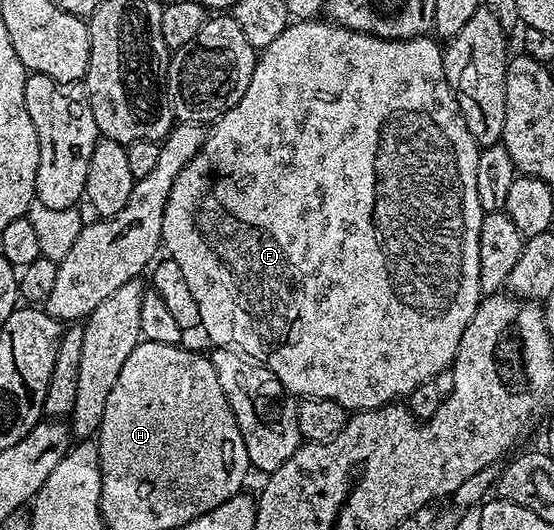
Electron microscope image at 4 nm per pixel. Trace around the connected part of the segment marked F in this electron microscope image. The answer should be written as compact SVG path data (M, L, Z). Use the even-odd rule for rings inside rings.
M324 18L289 23L288 28L282 30L282 34L278 34L278 38L274 38L274 42L270 42L270 46L266 46L257 55L254 74L250 78L250 86L246 86L246 94L242 94L242 98L238 98L235 106L222 113L219 120L211 125L198 155L174 180L170 198L164 207L162 248L167 259L178 262L182 274L186 277L186 283L189 284L194 299L198 302L200 328L208 335L209 345L217 348L233 348L235 352L249 356L251 360L259 360L276 375L285 393L293 392L296 398L333 400L352 414L362 412L365 408L381 408L393 402L403 401L415 388L422 386L422 382L434 378L434 374L442 370L453 367L458 342L462 342L462 334L466 334L466 326L470 323L470 318L474 318L474 310L478 310L482 299L479 288L479 231L485 215L478 200L477 187L478 160L482 148L467 129L466 118L463 117L455 94L448 85L446 72L443 70L443 56L441 45L428 36L416 36L413 40L383 40L377 36L367 36L365 32L355 32L340 24L333 24Z

